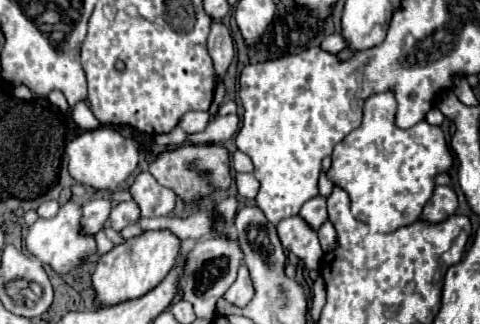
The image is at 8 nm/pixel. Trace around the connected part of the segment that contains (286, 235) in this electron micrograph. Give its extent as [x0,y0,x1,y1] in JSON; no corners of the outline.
[276,216,322,268]

